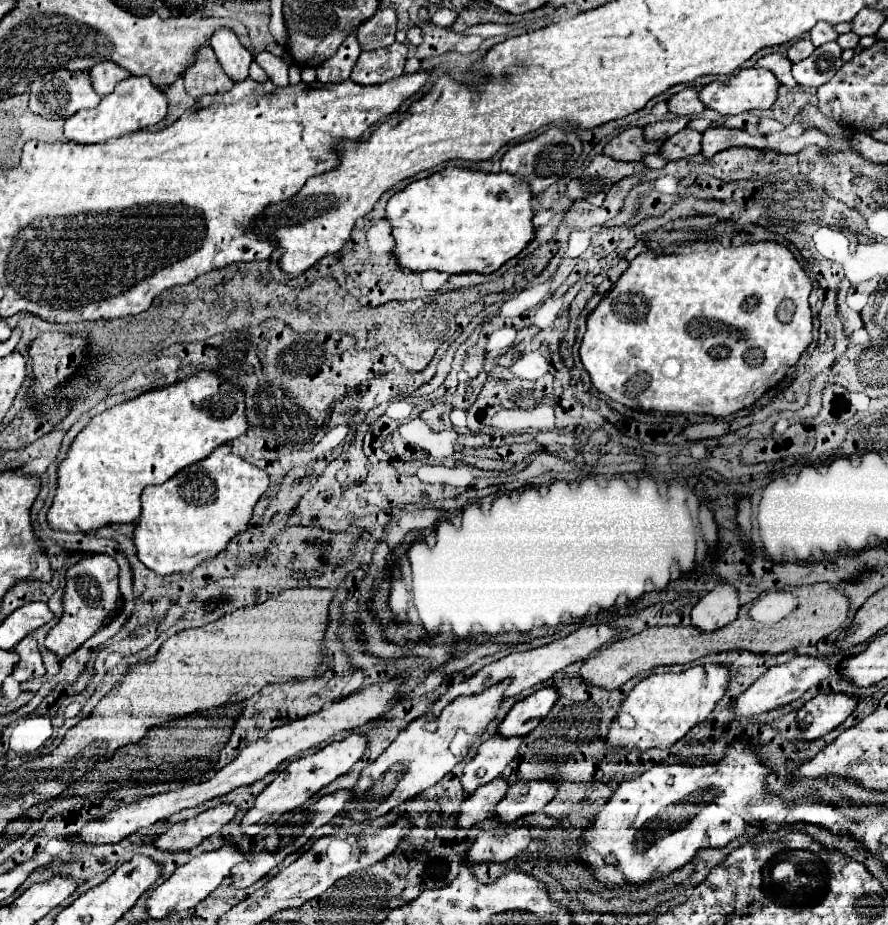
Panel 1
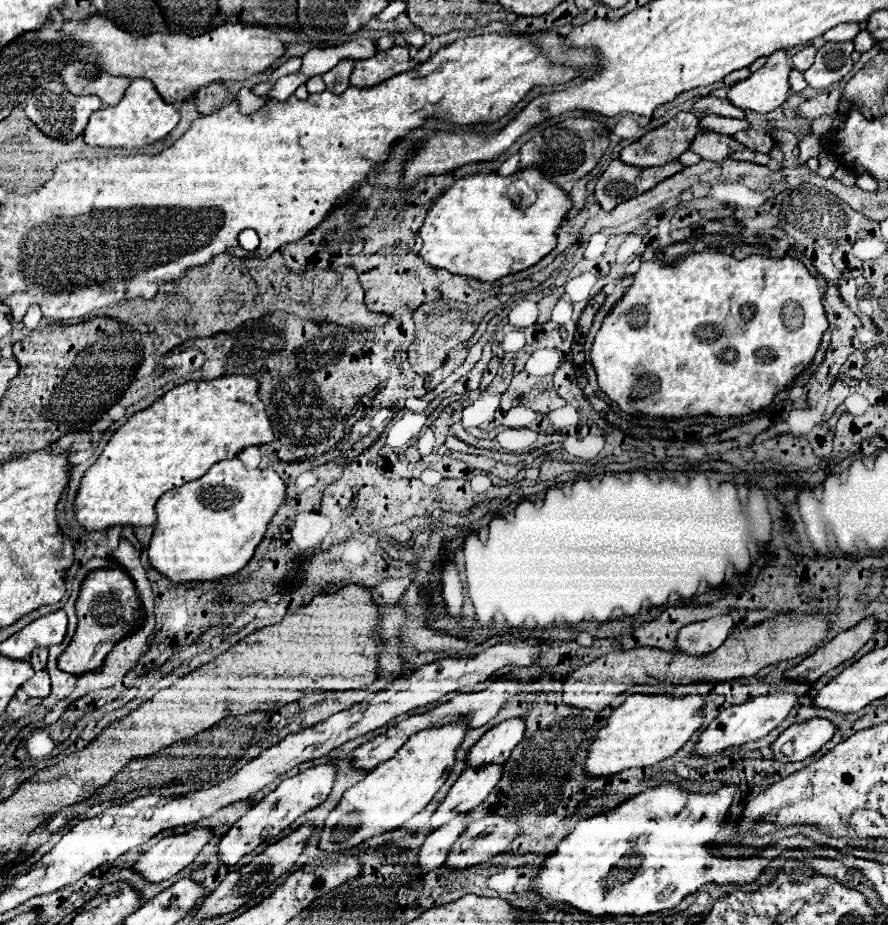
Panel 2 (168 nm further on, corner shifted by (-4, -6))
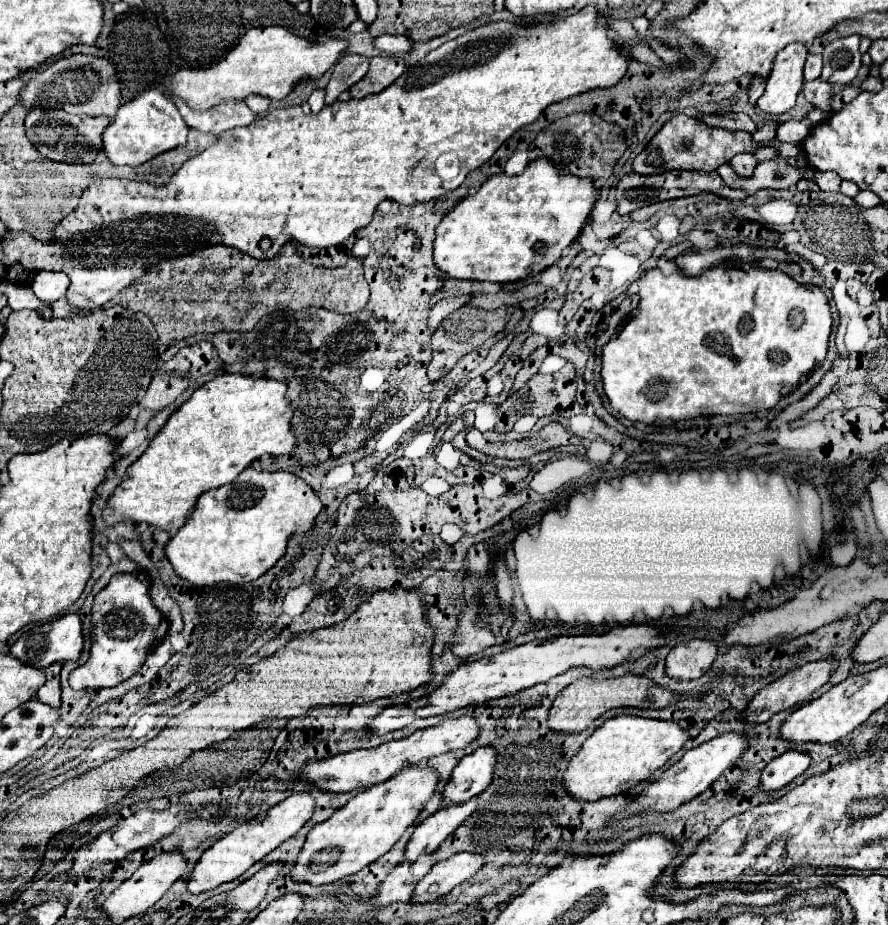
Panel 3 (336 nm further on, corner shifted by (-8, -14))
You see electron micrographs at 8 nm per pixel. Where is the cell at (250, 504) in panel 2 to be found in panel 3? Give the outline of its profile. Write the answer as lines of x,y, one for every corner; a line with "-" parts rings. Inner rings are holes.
248,466
240,478
200,496
188,522
166,544
174,572
198,586
216,582
244,584
268,572
284,554
294,534
314,530
322,502
314,488
292,472
258,472

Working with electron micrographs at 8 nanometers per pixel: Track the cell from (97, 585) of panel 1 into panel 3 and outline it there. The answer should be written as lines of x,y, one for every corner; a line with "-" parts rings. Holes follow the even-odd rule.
114,574
110,584
94,598
94,644
88,662
70,674
70,686
74,690
100,690
132,678
142,668
146,654
156,646
156,630
162,620
162,612
150,600
148,580
136,574

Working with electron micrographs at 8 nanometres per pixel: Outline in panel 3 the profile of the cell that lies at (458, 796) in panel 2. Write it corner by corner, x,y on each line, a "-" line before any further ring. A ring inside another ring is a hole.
472,798
466,804
454,804
452,808
440,808
436,814
424,818
416,826
412,838
406,844
406,850
404,850
406,860
414,862
420,854
436,852
438,846
466,820
466,816
474,812
476,804
478,804
478,798

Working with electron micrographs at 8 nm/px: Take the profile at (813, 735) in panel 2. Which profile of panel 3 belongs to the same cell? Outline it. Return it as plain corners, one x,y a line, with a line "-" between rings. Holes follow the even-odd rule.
786,752
778,758
774,758
764,770
760,778
760,790
762,792
776,792
790,784
796,776
800,776
810,766
810,756
800,752

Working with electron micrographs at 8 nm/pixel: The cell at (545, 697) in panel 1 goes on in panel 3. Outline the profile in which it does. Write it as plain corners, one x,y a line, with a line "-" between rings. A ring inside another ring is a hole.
478,748
472,754
464,756
442,792
442,808
452,804
464,804
470,798
484,792
484,788
492,782
492,772
496,766
496,752
494,748

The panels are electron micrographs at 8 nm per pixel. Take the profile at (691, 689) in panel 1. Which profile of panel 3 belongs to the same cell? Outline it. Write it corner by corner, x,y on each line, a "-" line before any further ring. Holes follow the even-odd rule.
614,716
598,726
582,744
580,752
568,762
562,784
576,800
596,802
606,796
616,796
632,786
648,780
666,764
688,740
688,732
674,722
648,720
636,716

